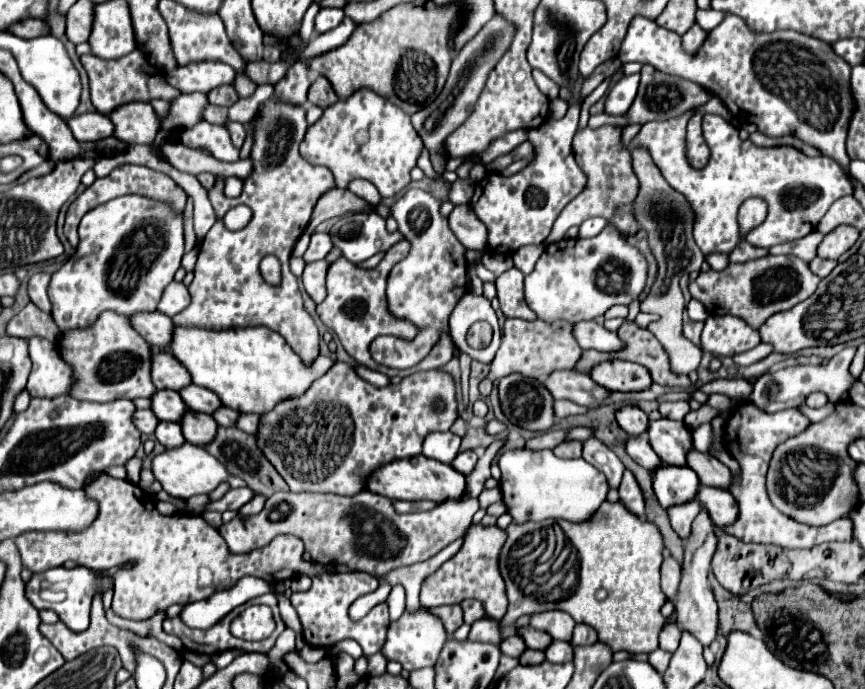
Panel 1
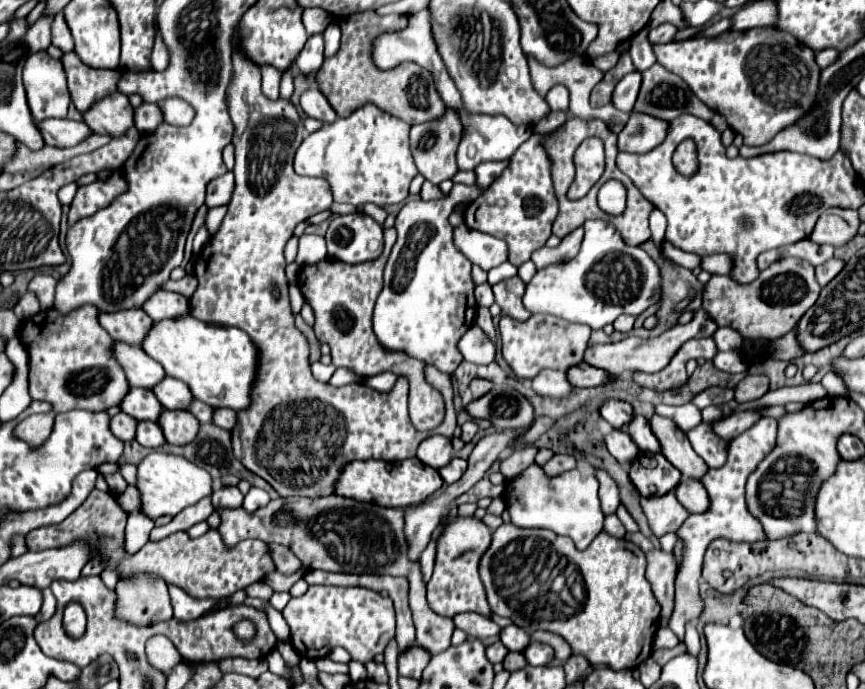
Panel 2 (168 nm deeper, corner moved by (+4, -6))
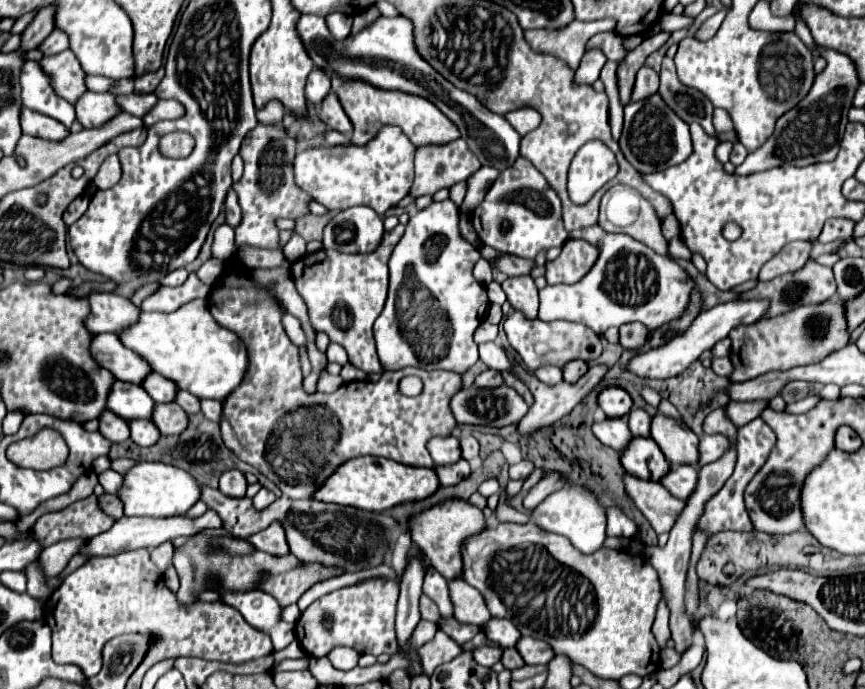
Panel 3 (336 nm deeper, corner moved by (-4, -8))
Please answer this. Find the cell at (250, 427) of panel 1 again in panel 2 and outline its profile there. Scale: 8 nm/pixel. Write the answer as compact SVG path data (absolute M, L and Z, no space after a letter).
M216 408L216 414L212 414L212 422L220 428L232 430L236 426L236 412L228 408Z

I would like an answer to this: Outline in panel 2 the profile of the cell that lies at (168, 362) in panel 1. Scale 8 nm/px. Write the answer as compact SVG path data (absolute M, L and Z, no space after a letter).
M114 342L112 354L116 362L124 366L124 374L130 386L152 388L156 382L160 382L160 378L166 376L162 366L156 360L152 360L140 346L132 346L126 342Z

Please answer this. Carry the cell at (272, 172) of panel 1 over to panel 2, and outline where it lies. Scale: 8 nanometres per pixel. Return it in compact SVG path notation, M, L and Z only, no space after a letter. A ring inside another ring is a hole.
M234 36L234 78L228 88L228 110L232 122L236 126L236 136L232 144L236 148L236 188L232 202L228 204L228 212L220 230L210 238L206 248L200 252L200 264L204 268L194 268L198 278L198 288L190 298L190 314L200 318L208 324L220 326L236 326L244 330L258 348L258 358L262 364L256 368L256 382L252 386L252 406L248 410L236 412L238 418L236 426L231 431L231 441L234 456L250 472L264 478L282 498L290 496L306 496L306 498L320 498L330 496L334 492L334 484L342 472L342 468L352 460L384 460L396 462L416 456L416 448L422 440L432 434L452 436L456 428L456 410L452 404L452 378L446 372L436 370L434 366L424 368L424 378L434 386L446 402L446 418L444 422L430 430L418 432L414 430L408 418L408 378L398 376L394 388L390 392L376 392L368 388L364 382L346 384L344 388L334 388L330 384L318 382L310 372L308 362L308 342L304 334L294 326L294 316L288 302L288 282L286 282L286 260L284 260L284 244L292 236L296 224L304 222L316 212L328 210L332 204L332 192L324 178L308 178L298 176L292 168L294 152L298 150L300 142L304 140L304 124L292 104L276 104L268 100L260 92L260 68L244 58L236 48ZM272 290L278 290L278 296ZM320 400L324 406L330 408L278 408L290 406L300 402Z

